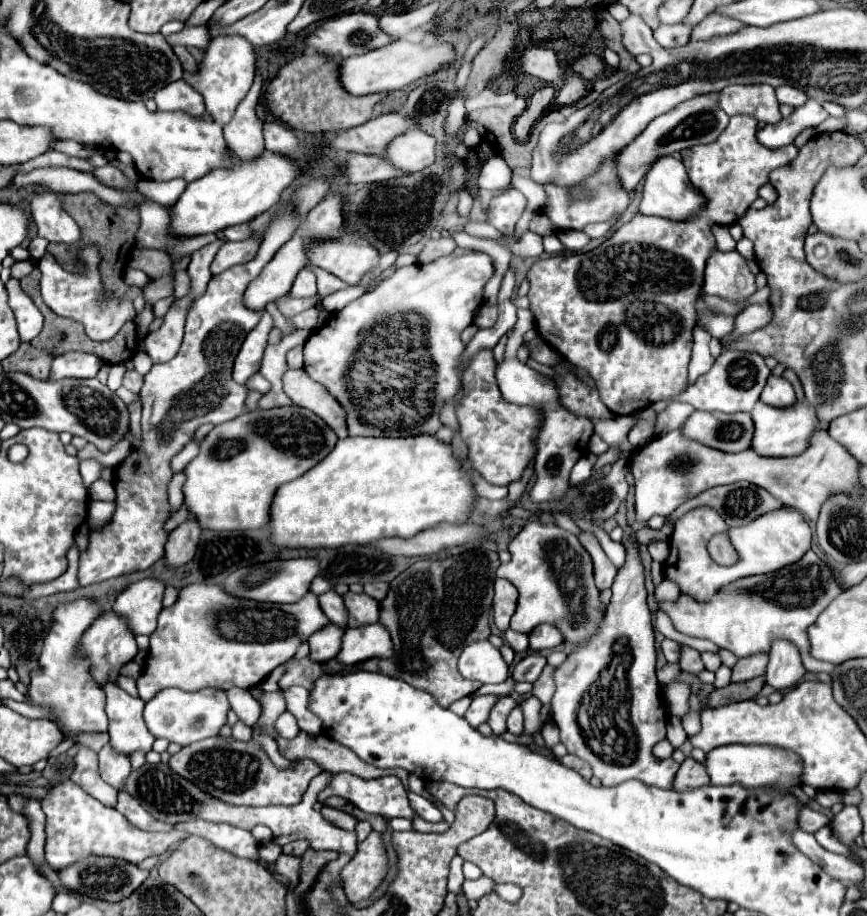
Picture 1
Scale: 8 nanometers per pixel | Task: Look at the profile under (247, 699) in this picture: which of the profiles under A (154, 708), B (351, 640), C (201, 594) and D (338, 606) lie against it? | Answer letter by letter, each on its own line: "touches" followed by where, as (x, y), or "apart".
A: touches (228, 700)
B: apart
C: touches (239, 687)
D: apart

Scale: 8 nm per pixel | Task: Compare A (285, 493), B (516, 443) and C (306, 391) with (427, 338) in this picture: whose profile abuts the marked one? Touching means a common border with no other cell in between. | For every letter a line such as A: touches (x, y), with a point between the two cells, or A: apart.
A: touches (390, 437)
B: touches (461, 381)
C: touches (331, 397)

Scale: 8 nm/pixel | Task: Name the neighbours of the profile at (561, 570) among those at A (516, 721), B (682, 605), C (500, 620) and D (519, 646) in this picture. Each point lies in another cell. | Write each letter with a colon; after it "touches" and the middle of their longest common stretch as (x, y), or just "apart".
A: apart
B: apart
C: touches (517, 596)
D: touches (518, 631)

